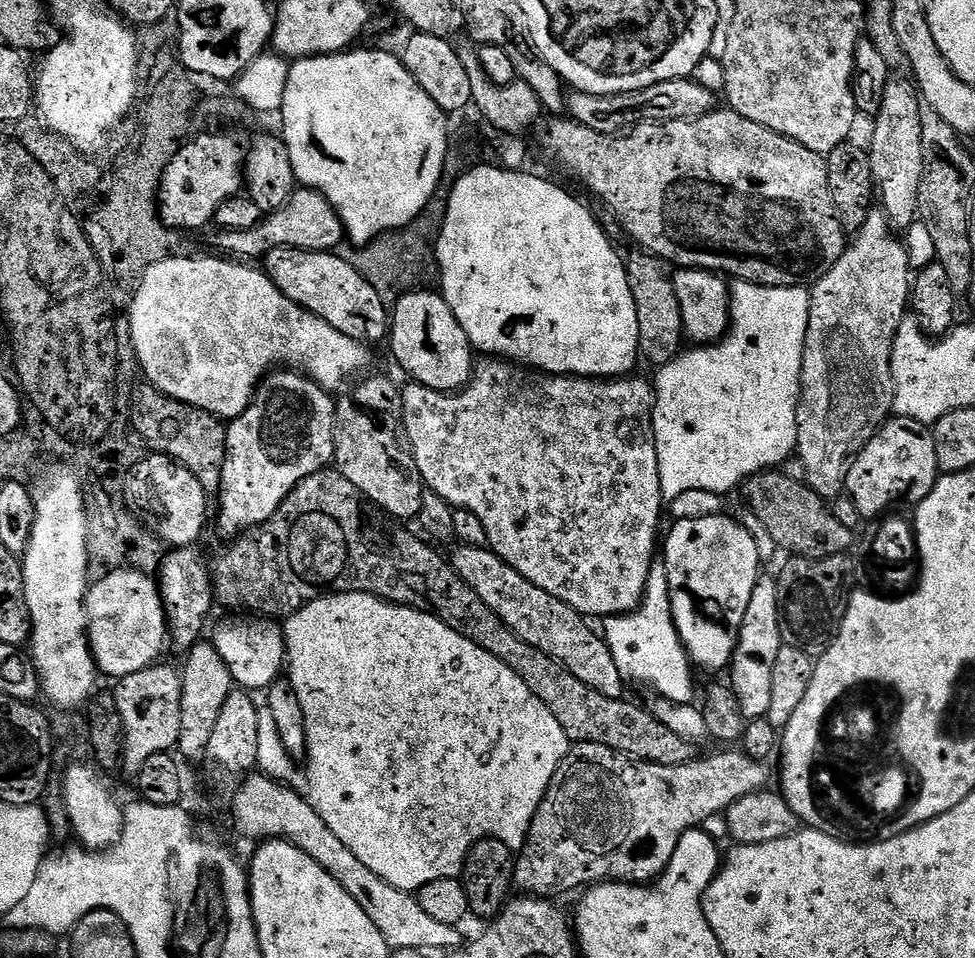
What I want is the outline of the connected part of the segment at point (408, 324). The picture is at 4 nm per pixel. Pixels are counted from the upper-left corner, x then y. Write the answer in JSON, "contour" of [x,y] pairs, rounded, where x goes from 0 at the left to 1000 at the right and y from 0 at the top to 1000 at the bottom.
{"contour":[[[428,303],[418,305],[407,313],[400,326],[400,360],[402,372],[410,379],[410,384],[418,388],[419,398],[437,403],[441,407],[450,409],[470,409],[477,405],[484,396],[486,383],[486,364],[484,358],[478,353],[478,344],[470,340],[470,332],[462,324],[454,308],[450,304]]]}

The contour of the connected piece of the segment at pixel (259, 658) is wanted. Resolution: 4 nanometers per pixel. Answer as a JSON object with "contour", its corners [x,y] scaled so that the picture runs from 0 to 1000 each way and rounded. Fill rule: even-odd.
{"contour":[[[238,641],[236,645],[230,646],[222,656],[217,671],[228,684],[229,690],[232,691],[237,701],[239,711],[249,719],[262,722],[268,718],[273,720],[288,707],[291,685],[295,670],[291,667],[290,652],[278,644],[266,644],[262,641]]]}

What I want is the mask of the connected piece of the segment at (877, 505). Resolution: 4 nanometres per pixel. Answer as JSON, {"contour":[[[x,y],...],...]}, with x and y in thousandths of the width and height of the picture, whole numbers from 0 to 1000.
{"contour":[[[919,434],[903,446],[901,453],[896,453],[896,457],[892,457],[892,461],[888,461],[884,471],[871,483],[868,517],[875,522],[882,540],[903,541],[926,518],[935,517],[936,527],[943,528],[950,516],[958,511],[964,496],[956,447],[941,438]]]}

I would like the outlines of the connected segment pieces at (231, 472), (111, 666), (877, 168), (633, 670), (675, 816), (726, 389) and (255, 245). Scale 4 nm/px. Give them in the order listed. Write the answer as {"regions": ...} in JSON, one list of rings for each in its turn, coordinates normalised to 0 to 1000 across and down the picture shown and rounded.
{"regions":[[[[283,386],[267,398],[267,404],[263,406],[263,412],[258,414],[258,422],[249,432],[242,435],[233,444],[230,453],[230,485],[226,492],[226,551],[235,562],[241,562],[254,554],[255,551],[264,551],[271,547],[289,528],[289,524],[302,513],[309,501],[318,499],[318,495],[330,492],[344,481],[343,474],[343,436],[345,435],[345,418],[342,410],[335,409],[330,403],[326,403],[311,388],[303,386]]],[[[134,591],[118,593],[105,608],[93,611],[88,627],[90,636],[90,673],[94,676],[94,685],[98,696],[116,708],[142,704],[146,699],[157,696],[160,689],[174,672],[172,642],[168,640],[168,625],[164,623],[164,611],[151,597],[144,597]]],[[[912,82],[909,98],[905,98],[905,115],[896,123],[894,151],[888,158],[894,174],[894,190],[902,216],[911,224],[911,233],[919,240],[930,240],[941,233],[944,216],[942,198],[946,194],[946,132],[945,101],[934,82]]],[[[670,588],[667,603],[661,617],[661,626],[651,639],[641,643],[625,643],[618,648],[617,663],[634,691],[634,699],[641,711],[662,714],[674,722],[678,732],[686,735],[711,734],[714,718],[710,715],[712,694],[691,653],[687,633],[687,608],[680,588]]],[[[590,776],[584,782],[584,787],[575,797],[573,804],[569,806],[561,828],[558,830],[558,835],[548,850],[537,884],[532,886],[529,894],[529,912],[532,930],[534,927],[534,932],[551,937],[571,937],[570,935],[576,934],[577,931],[587,931],[590,927],[599,929],[608,923],[647,921],[661,925],[680,914],[686,900],[691,896],[691,887],[695,883],[695,879],[699,879],[703,871],[717,865],[724,858],[724,854],[744,849],[753,837],[759,836],[771,828],[781,827],[789,819],[787,817],[790,814],[790,804],[787,796],[769,791],[761,783],[741,784],[743,785],[726,791],[721,791],[720,789],[713,794],[696,797],[695,800],[676,800],[675,796],[664,796],[661,793],[652,793],[638,787],[636,784],[628,783],[624,779],[617,779],[616,776]]],[[[755,294],[749,301],[749,337],[743,354],[733,359],[707,362],[686,380],[672,385],[669,444],[682,523],[688,524],[695,516],[704,516],[704,511],[748,516],[770,497],[799,490],[809,479],[807,476],[815,473],[816,429],[830,332],[829,301],[787,301]]],[[[311,194],[305,195],[299,201],[292,217],[274,222],[265,232],[263,238],[256,240],[231,238],[221,244],[223,246],[218,248],[217,255],[223,259],[221,260],[223,264],[234,269],[249,269],[254,273],[266,272],[273,265],[277,265],[277,261],[286,259],[305,259],[315,263],[339,263],[348,260],[355,251],[351,228],[347,228],[343,215],[338,215],[338,211],[334,211],[334,207],[326,198]]]]}

